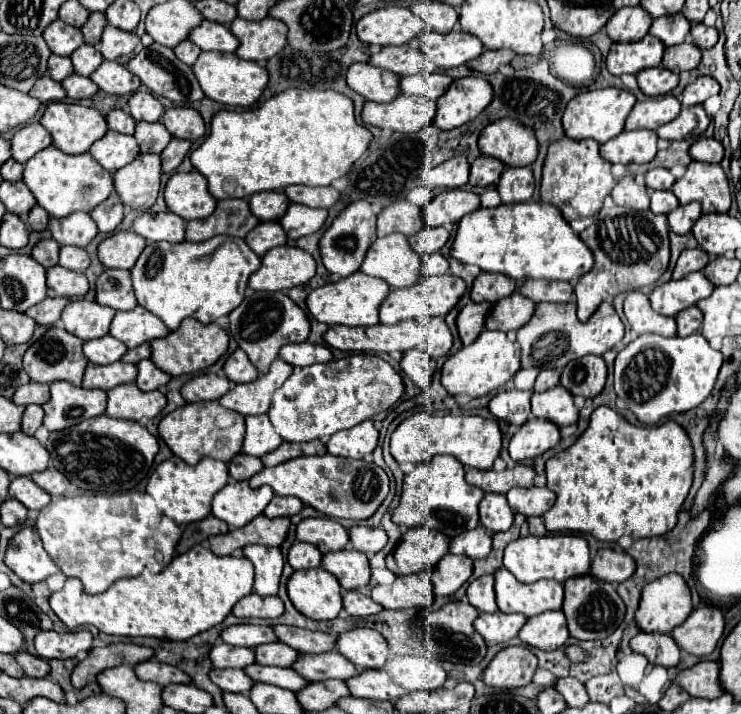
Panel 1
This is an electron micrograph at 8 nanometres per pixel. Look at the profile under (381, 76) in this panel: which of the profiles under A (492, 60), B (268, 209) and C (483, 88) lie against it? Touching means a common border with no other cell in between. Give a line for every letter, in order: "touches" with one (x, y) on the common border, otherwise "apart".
A: apart
B: apart
C: apart

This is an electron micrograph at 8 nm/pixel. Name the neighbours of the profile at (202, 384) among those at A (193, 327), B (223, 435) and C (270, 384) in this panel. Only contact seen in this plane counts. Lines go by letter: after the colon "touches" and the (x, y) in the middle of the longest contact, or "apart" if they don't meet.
A: touches (201, 371)
B: touches (202, 401)
C: touches (224, 393)

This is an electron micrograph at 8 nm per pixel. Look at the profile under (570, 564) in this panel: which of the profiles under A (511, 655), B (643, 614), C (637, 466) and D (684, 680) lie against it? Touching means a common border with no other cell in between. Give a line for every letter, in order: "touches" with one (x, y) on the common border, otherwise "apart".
A: apart
B: apart
C: touches (563, 532)
D: apart

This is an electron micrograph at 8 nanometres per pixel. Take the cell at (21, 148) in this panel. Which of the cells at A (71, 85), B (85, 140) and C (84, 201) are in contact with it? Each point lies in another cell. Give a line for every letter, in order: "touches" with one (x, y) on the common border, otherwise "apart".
A: apart
B: touches (47, 131)
C: touches (37, 151)

